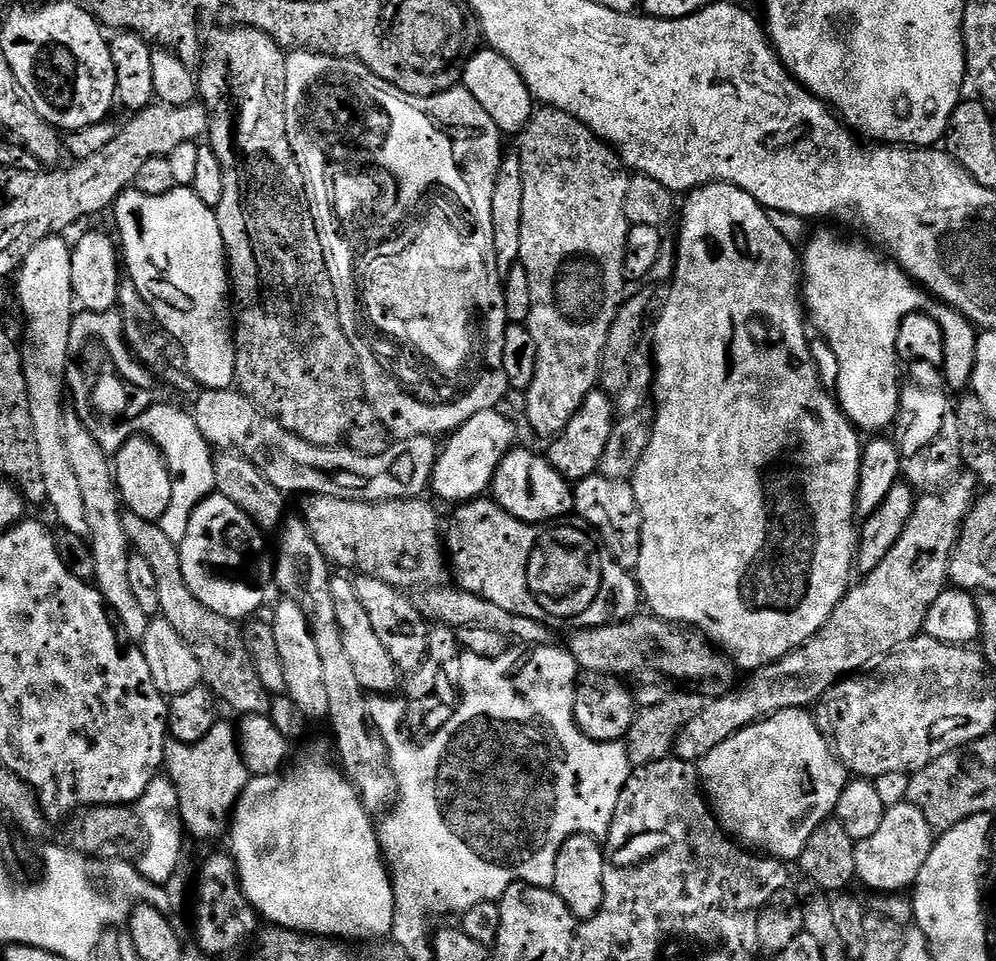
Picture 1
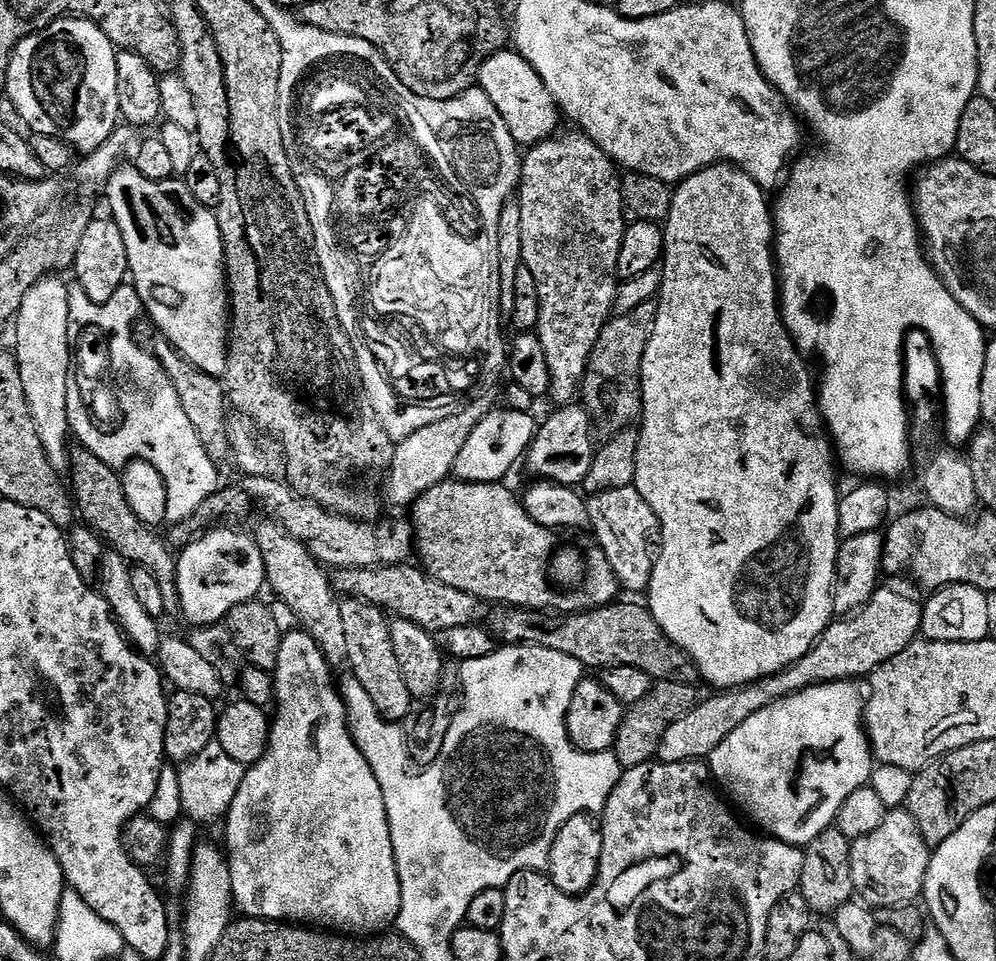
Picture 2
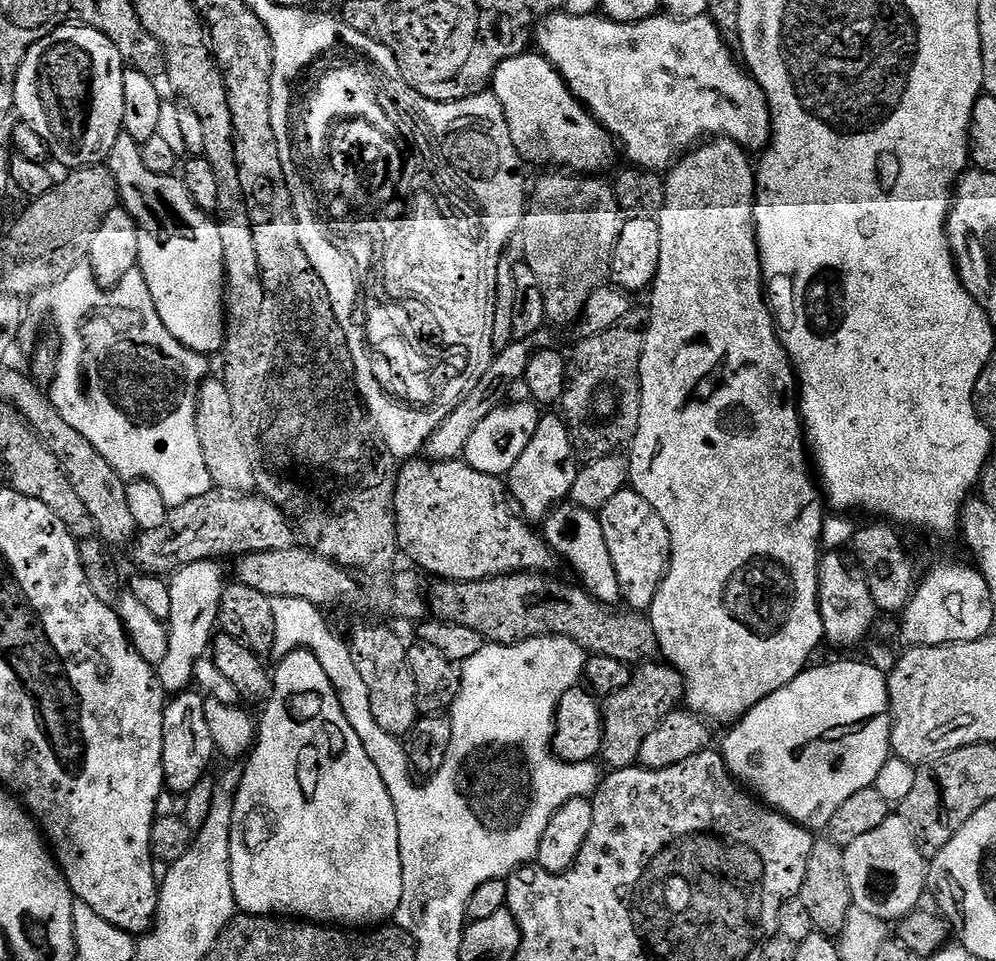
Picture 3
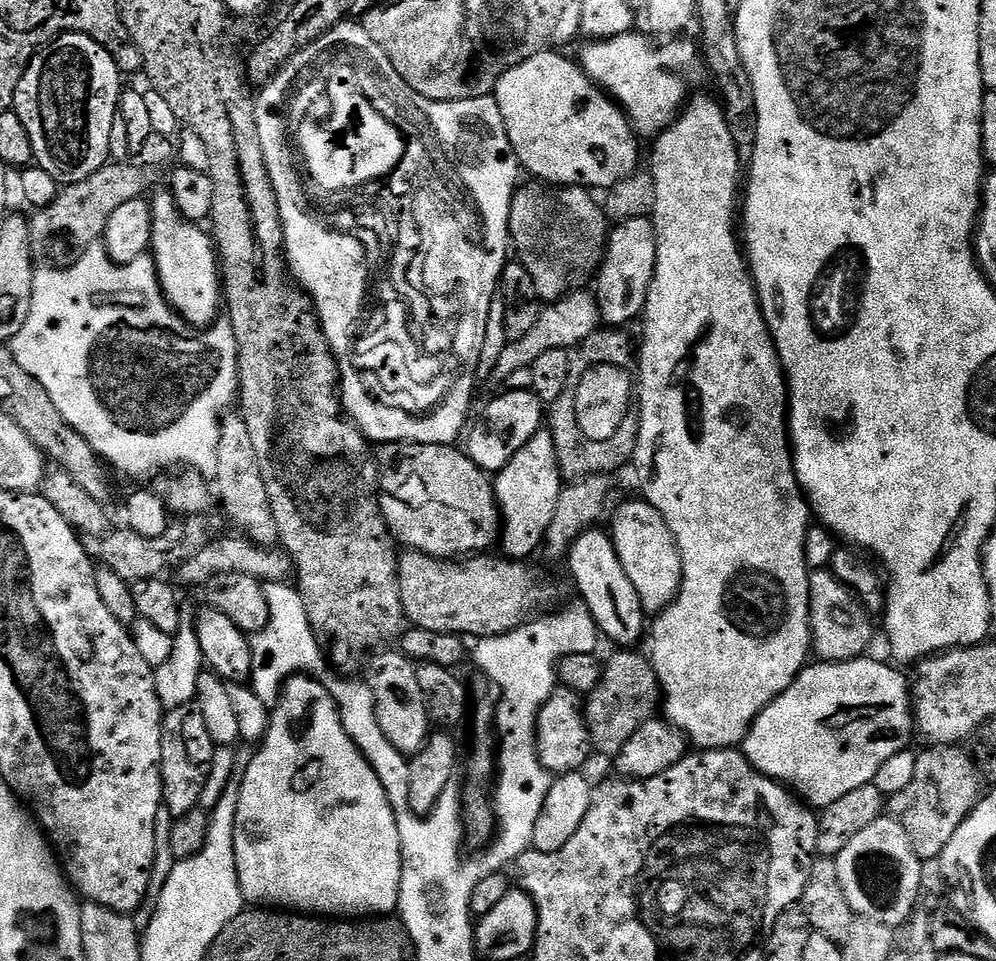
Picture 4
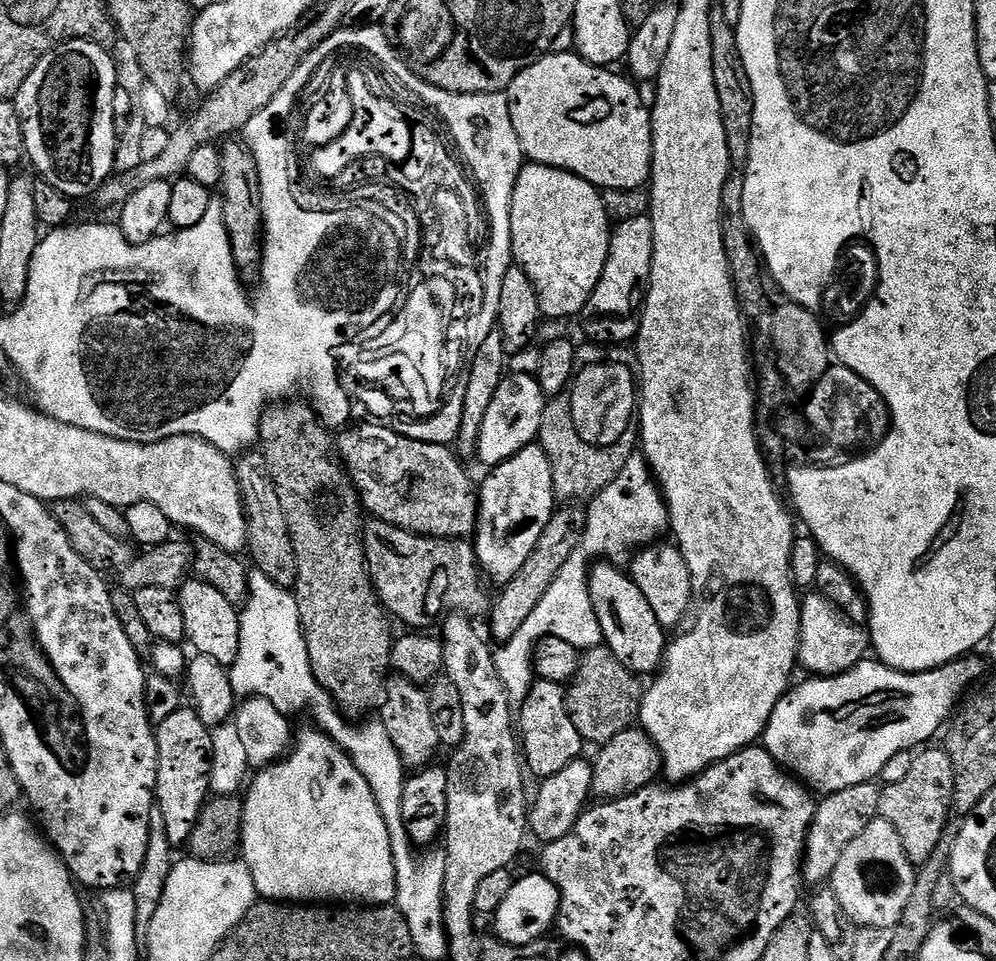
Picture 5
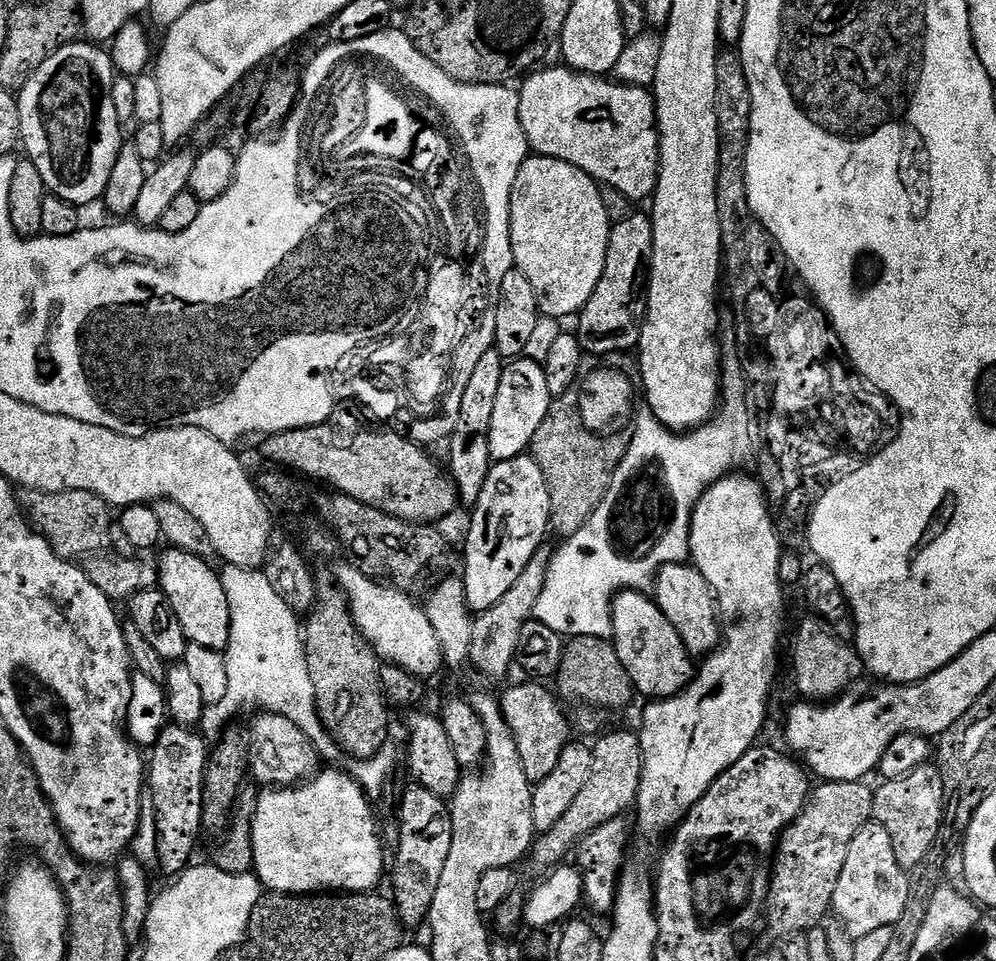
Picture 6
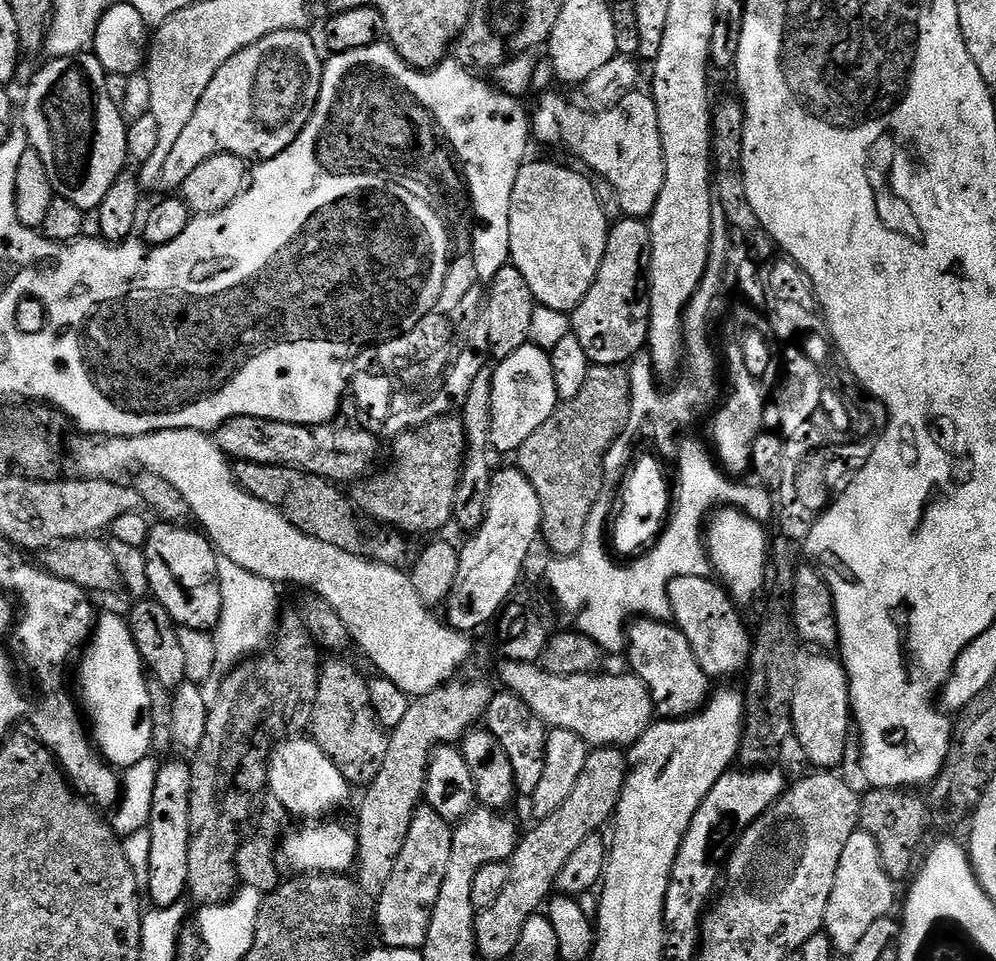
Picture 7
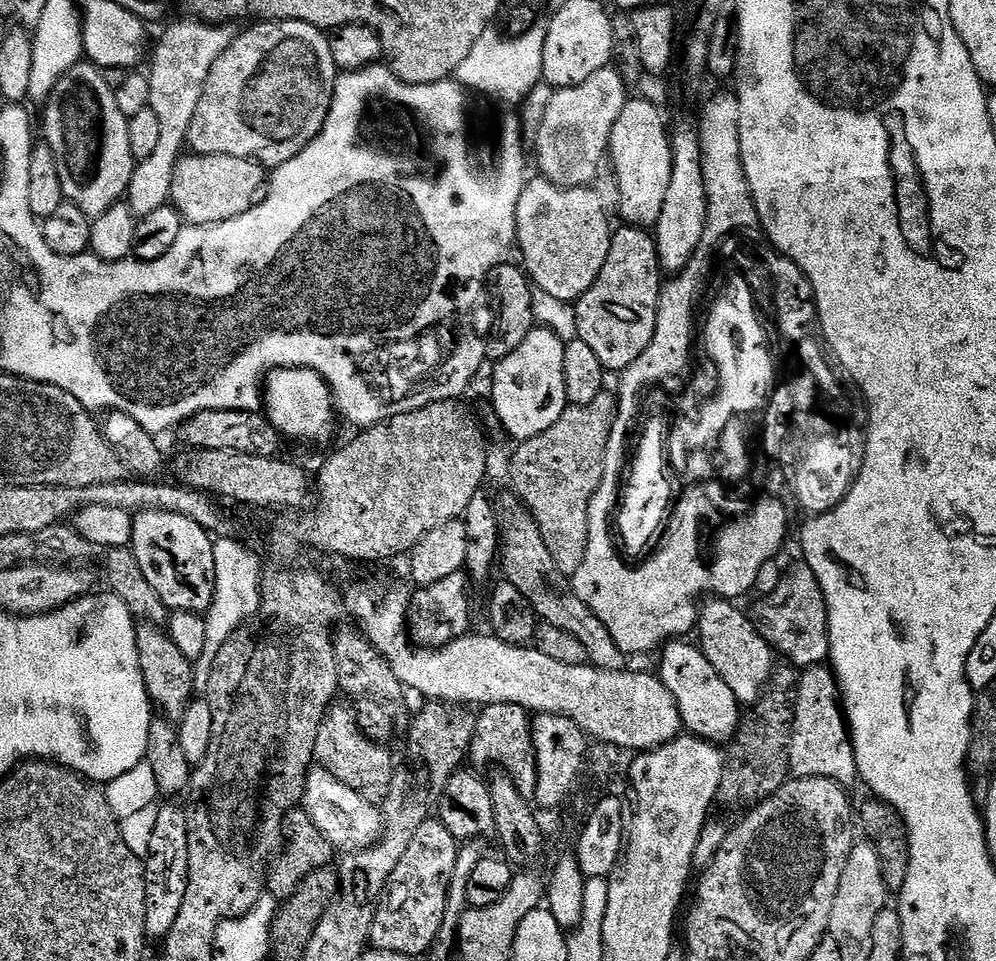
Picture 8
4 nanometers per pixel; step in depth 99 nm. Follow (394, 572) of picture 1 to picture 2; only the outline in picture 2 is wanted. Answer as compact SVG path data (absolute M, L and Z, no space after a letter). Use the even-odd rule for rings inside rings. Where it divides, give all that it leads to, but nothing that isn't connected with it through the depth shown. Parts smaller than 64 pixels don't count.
M249 476L243 482L245 483L245 498L253 500L256 504L261 504L272 515L269 517L275 523L283 526L294 538L298 538L298 542L305 544L312 557L319 560L329 570L338 568L378 568L386 564L407 564L413 559L414 537L412 525L407 519L381 519L379 522L352 520L348 516L340 516L337 512L327 512L320 504L316 504L300 495L291 484L283 479L270 476Z

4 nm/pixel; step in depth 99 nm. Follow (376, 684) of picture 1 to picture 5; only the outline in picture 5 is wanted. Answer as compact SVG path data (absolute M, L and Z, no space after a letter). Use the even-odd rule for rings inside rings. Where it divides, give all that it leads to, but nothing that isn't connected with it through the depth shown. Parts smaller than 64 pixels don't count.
M393 675L387 681L384 699L378 709L378 719L387 743L394 746L405 769L427 768L435 761L432 759L435 758L436 751L441 751L442 745L438 738L438 730L434 730L428 694L423 687L417 686L415 682L407 680L404 676Z

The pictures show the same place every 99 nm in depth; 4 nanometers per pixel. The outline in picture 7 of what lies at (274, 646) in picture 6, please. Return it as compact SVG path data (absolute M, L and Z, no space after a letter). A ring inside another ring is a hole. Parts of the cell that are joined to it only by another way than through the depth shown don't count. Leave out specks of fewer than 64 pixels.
M220 556L218 562L218 582L222 590L222 614L214 629L214 658L217 673L227 674L245 658L255 657L269 647L278 628L276 611L280 604L276 601L277 585L258 574L250 574L250 570L242 570L242 566L230 562L225 556Z

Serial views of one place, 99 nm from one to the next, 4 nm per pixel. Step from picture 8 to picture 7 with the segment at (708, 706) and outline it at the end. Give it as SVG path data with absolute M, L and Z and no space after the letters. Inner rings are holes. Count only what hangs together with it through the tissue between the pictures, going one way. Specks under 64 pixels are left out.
M636 618L626 628L626 657L633 673L639 676L640 681L648 687L652 696L655 711L664 718L683 718L691 716L700 711L710 699L708 684L710 678L698 666L698 658L694 658L694 651L686 642L686 635L680 632L675 623L662 620L649 620L647 618Z

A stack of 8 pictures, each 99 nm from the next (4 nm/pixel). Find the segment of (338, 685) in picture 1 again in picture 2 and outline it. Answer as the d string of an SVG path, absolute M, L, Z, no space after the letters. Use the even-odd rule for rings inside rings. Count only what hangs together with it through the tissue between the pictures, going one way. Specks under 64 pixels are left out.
M275 522L260 524L254 531L254 539L264 563L264 574L267 587L278 598L279 603L290 606L294 610L299 625L303 631L309 632L318 642L322 654L327 658L329 665L347 661L346 625L342 622L340 609L341 597L332 587L329 569L319 560L314 559L310 550L298 538L294 538L285 528Z

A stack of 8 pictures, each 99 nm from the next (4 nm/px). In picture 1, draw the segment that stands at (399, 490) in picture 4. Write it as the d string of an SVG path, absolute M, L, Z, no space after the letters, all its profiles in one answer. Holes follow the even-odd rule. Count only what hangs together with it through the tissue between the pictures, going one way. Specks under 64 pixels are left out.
M477 498L467 501L455 509L456 525L446 532L446 552L450 557L450 572L454 577L455 583L462 590L466 590L475 596L486 598L486 602L495 602L498 606L503 606L510 610L510 614L522 614L522 618L534 618L534 622L542 622L553 630L568 628L567 630L579 630L581 628L597 628L603 624L617 624L620 620L628 620L637 615L642 608L642 593L640 585L633 573L624 568L610 554L610 550L604 544L604 540L593 528L589 528L583 522L576 524L564 524L568 522L556 522L551 526L543 524L528 524L525 520L519 520L511 516L502 506L498 506L491 498Z

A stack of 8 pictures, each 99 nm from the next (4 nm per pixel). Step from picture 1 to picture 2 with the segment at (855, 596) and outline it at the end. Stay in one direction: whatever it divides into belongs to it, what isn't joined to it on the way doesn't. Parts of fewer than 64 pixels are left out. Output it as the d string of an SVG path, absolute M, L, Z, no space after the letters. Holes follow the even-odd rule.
M877 587L870 602L863 608L859 608L857 612L845 615L843 618L833 619L825 632L820 635L820 639L816 641L816 645L786 670L773 676L767 676L759 680L757 684L747 684L744 688L729 688L719 694L712 694L716 696L710 697L709 700L701 699L690 711L682 714L682 718L678 718L678 722L674 722L674 726L670 726L670 730L666 730L666 734L662 734L662 742L656 751L659 763L703 761L711 756L714 750L718 750L718 746L722 746L722 742L726 742L726 738L730 738L730 734L734 734L734 730L738 730L738 726L742 726L742 722L746 722L746 718L758 714L758 710L766 710L766 706L770 706L782 698L793 696L819 684L829 684L839 680L859 681L860 676L871 677L872 673L881 668L883 664L890 662L890 658L902 654L902 650L906 650L906 646L910 646L921 635L924 627L924 610L921 601L916 601L914 597L907 596L906 593L899 592L896 588L884 587Z

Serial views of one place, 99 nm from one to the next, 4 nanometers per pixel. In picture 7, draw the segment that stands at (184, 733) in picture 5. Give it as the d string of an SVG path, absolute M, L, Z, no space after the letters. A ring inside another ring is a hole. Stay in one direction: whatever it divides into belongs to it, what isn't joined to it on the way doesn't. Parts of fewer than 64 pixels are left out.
M180 760L163 761L158 770L158 782L154 782L154 806L150 810L150 818L148 819L147 829L150 832L150 880L146 889L146 896L153 900L156 908L169 908L175 904L181 903L188 892L188 863L190 862L190 838L192 831L190 830L190 794L192 793L192 770L187 763L184 764Z

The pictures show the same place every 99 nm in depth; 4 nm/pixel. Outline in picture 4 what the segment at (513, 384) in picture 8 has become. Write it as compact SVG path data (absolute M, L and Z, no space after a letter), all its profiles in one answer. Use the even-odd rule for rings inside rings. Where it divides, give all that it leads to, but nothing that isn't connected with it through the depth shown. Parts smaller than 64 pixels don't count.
M502 391L497 400L488 404L484 417L476 424L472 437L468 440L466 451L477 466L489 474L495 474L504 468L534 434L541 431L540 419L545 419L546 408L533 391Z

